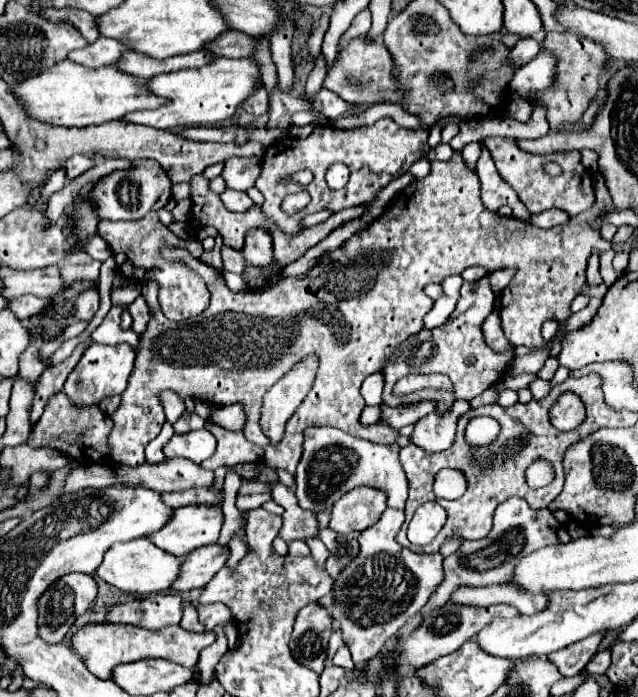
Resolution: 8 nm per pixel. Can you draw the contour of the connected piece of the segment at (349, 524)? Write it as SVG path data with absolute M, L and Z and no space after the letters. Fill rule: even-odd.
M356 487L334 503L328 527L342 535L364 531L380 519L384 509L386 493L372 487Z

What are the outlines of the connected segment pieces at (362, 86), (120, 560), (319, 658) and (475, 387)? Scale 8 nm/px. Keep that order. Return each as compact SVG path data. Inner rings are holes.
M352 39L348 47L338 51L338 57L330 65L322 87L338 93L344 101L356 105L374 105L384 101L392 101L398 105L398 89L394 89L392 69L394 63L390 61L390 53L386 47L376 43L366 43L362 39Z
M134 539L134 541L112 545L104 553L104 559L98 565L98 569L94 571L94 575L98 579L104 579L106 583L110 583L112 587L116 587L120 591L146 595L146 593L158 593L158 591L168 589L170 581L174 581L174 577L178 577L178 565L180 565L178 557L172 557L166 551L154 547L152 541Z
M316 603L302 607L296 615L290 639L290 651L294 659L304 667L322 673L330 635L332 635L332 617L328 615L328 611Z
M488 275L478 279L476 283L464 283L460 289L460 299L456 303L456 309L442 327L436 327L432 331L422 329L420 333L410 335L388 357L388 361L382 367L382 375L384 375L382 403L388 407L398 407L406 401L406 397L394 397L392 387L396 385L398 379L402 379L410 373L448 375L454 383L454 395L450 395L450 397L452 399L468 399L468 401L474 399L476 395L480 395L484 389L498 383L504 377L510 361L514 359L514 351L508 349L504 353L494 353L482 337L480 327L482 327L484 317L492 313L492 305L494 305L494 293L492 293Z

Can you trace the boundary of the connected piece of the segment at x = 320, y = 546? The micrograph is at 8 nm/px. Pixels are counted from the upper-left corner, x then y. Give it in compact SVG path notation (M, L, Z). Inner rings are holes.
M315 537L312 539L305 540L307 545L310 545L310 549L312 549L312 557L314 557L314 561L318 563L318 565L324 565L326 563L326 559L328 559L328 549L326 549L326 545L320 541L319 537Z

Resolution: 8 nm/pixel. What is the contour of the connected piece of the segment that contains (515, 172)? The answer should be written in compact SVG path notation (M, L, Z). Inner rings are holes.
M490 137L484 141L484 145L492 153L492 159L496 163L500 177L516 191L518 199L524 203L524 207L530 211L530 215L536 215L536 213L548 211L548 209L562 209L570 217L574 217L580 211L586 211L592 207L592 203L594 203L592 175L580 163L578 151L554 153L554 155L532 155L532 153L522 153L514 145L514 139L502 139L502 137ZM548 161L558 163L562 167L562 173L556 177L548 175L544 171L544 163L548 163Z

